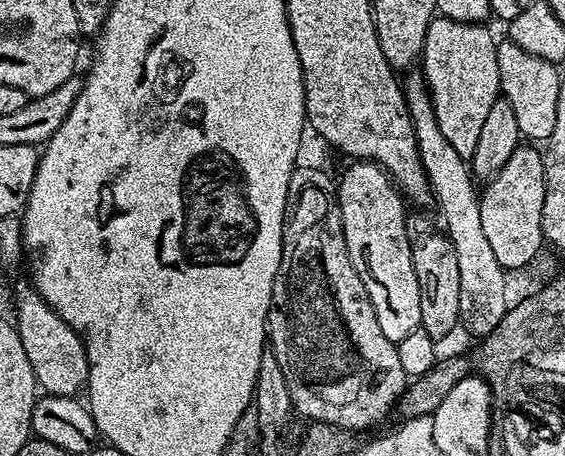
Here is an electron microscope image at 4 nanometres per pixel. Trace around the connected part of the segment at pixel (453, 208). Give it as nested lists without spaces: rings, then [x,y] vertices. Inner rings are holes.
[[[414,70],[404,80],[406,105],[410,111],[410,121],[414,127],[414,137],[418,142],[418,152],[422,155],[422,164],[427,172],[427,179],[438,198],[438,208],[442,211],[441,223],[456,250],[456,263],[460,266],[460,314],[461,327],[467,328],[475,338],[492,334],[508,311],[506,304],[507,269],[496,262],[496,253],[484,234],[484,225],[480,222],[480,192],[474,183],[471,165],[456,149],[452,142],[444,138],[440,122],[436,120],[434,102],[430,90],[426,87],[426,77],[421,71]]]

